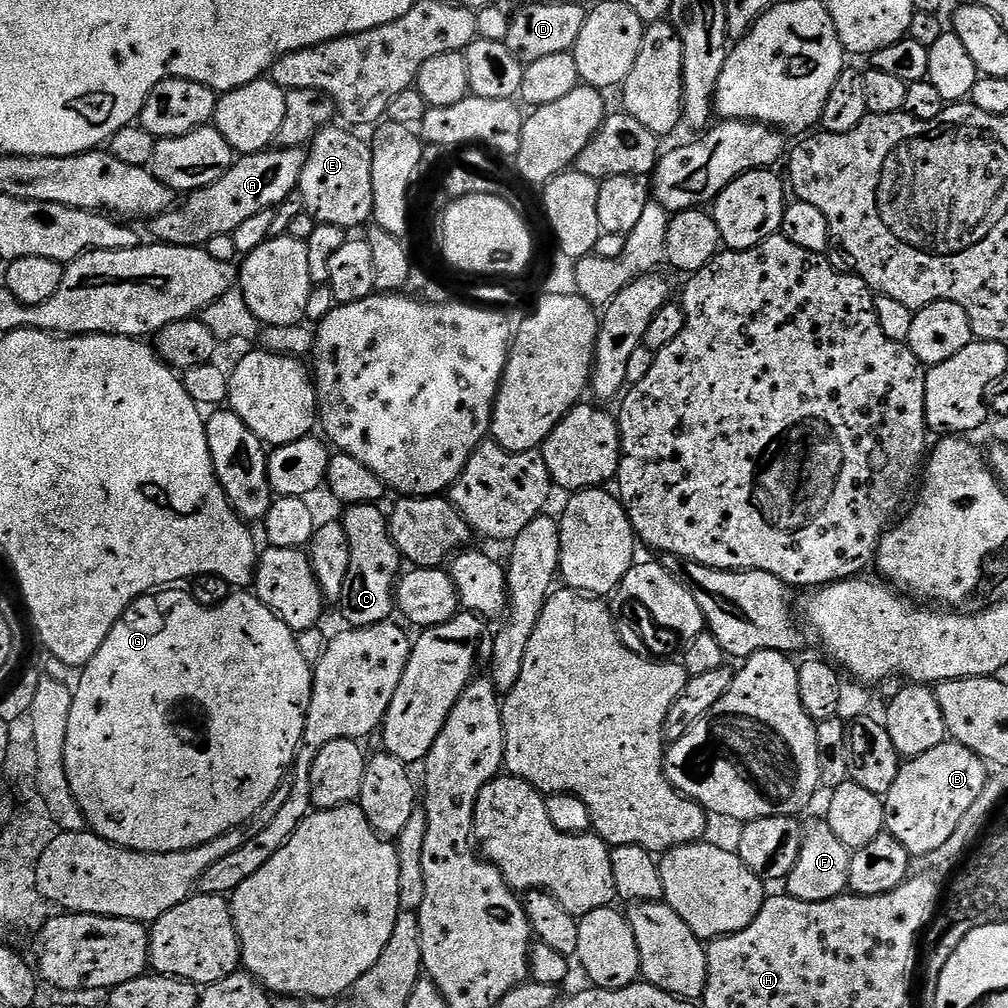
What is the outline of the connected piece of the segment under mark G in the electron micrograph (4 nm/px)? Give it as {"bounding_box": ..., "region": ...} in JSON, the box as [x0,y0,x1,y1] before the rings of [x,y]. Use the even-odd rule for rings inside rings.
{"bounding_box":[64,590,314,852],"region":[[[166,590],[139,596],[118,618],[106,642],[98,646],[98,654],[83,665],[79,673],[80,681],[74,684],[70,726],[66,726],[64,765],[70,790],[84,815],[85,825],[97,836],[119,848],[139,852],[177,852],[202,846],[202,842],[210,842],[210,838],[218,838],[218,834],[226,834],[226,830],[250,819],[289,775],[296,751],[304,739],[304,719],[308,716],[312,697],[314,668],[310,660],[308,664],[296,640],[299,640],[297,633],[248,590],[233,591],[222,606],[214,606],[214,610],[205,612],[200,612],[200,608],[196,608],[188,596],[175,596]]]}

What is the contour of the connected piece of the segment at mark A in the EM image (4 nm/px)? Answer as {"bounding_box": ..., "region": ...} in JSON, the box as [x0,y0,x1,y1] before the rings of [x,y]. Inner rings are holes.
{"bounding_box":[150,146,305,248],"region":[[[279,146],[255,152],[253,156],[241,155],[218,182],[199,188],[185,199],[188,200],[185,204],[177,203],[169,212],[155,216],[150,221],[151,239],[162,244],[199,248],[206,246],[210,238],[232,235],[246,218],[254,218],[254,214],[267,208],[275,209],[299,189],[305,155],[304,148]]]}

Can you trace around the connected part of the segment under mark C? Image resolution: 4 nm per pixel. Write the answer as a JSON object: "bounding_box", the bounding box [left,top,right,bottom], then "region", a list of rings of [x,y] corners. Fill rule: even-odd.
{"bounding_box":[338,504,402,628],"region":[[[354,504],[342,517],[350,542],[350,570],[346,570],[346,586],[342,586],[338,607],[345,625],[354,628],[385,623],[396,608],[394,589],[402,572],[402,557],[388,529],[388,516],[382,509],[374,504]]]}

